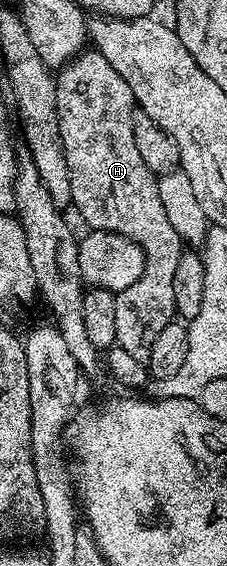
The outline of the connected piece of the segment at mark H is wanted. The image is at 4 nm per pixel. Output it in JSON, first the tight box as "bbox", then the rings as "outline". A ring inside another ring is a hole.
{"bbox":[55,47,182,362],"outline":[[[94,47],[85,48],[77,57],[72,58],[55,74],[56,106],[58,107],[58,131],[62,135],[62,151],[66,155],[66,167],[70,167],[70,191],[72,205],[80,212],[82,220],[88,224],[89,230],[101,229],[111,233],[121,233],[128,237],[144,252],[144,270],[136,283],[130,283],[122,292],[116,294],[114,303],[114,327],[116,328],[116,344],[140,361],[147,362],[150,347],[154,339],[158,339],[158,331],[166,327],[177,316],[176,292],[174,291],[174,270],[178,268],[178,259],[182,252],[182,242],[178,231],[170,224],[166,215],[166,207],[162,207],[162,198],[158,196],[158,177],[146,167],[134,143],[134,123],[132,110],[134,102],[132,92],[106,63],[106,55],[102,55]]]}

